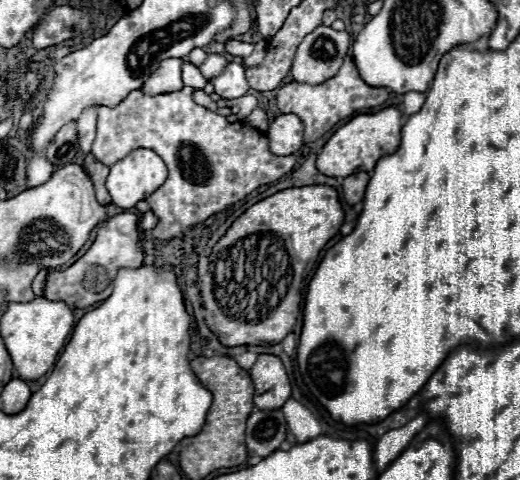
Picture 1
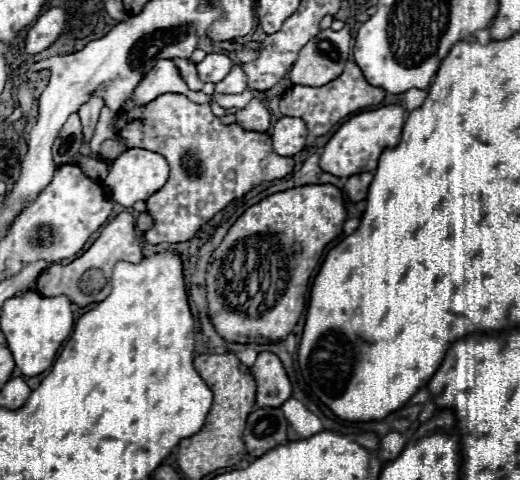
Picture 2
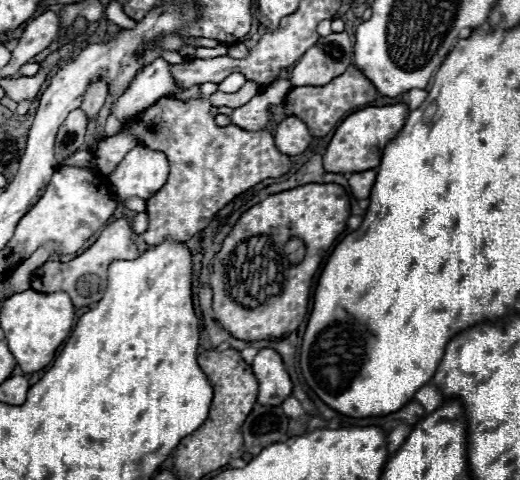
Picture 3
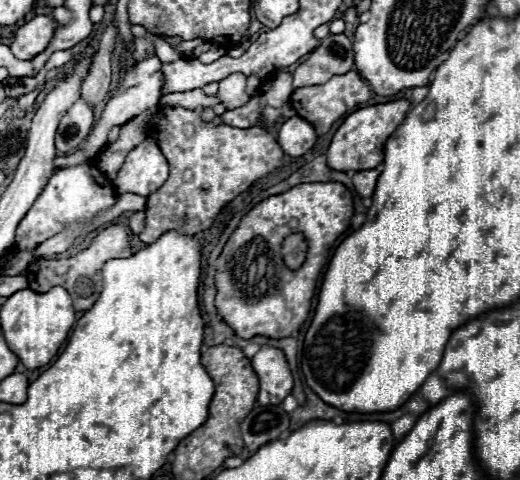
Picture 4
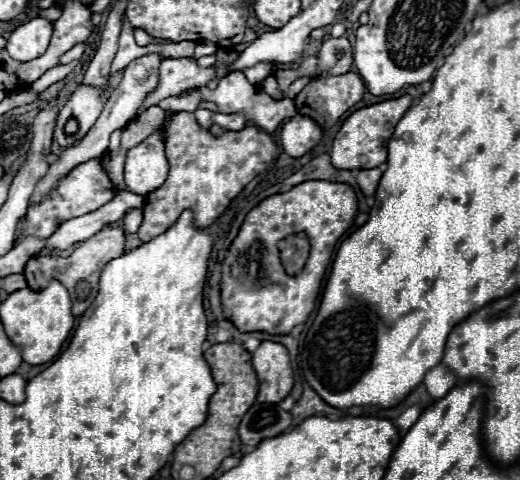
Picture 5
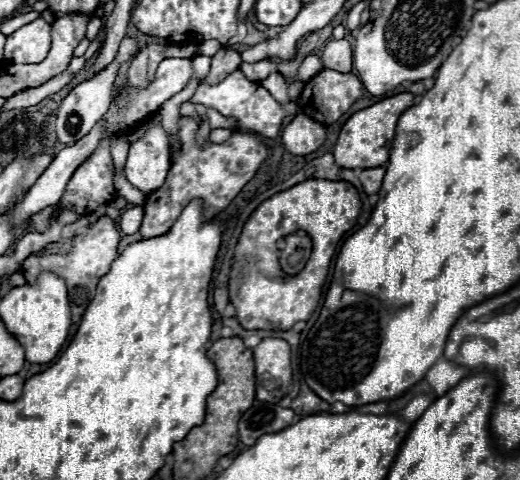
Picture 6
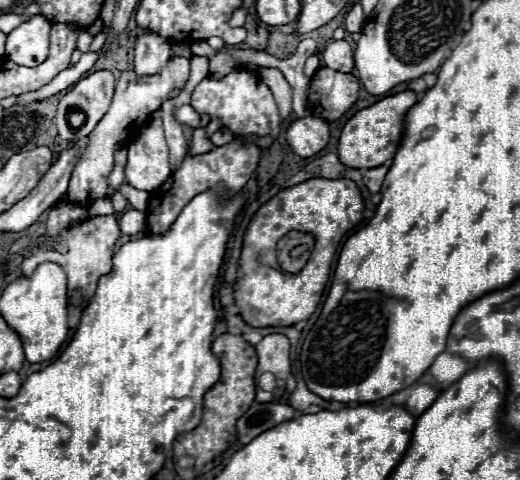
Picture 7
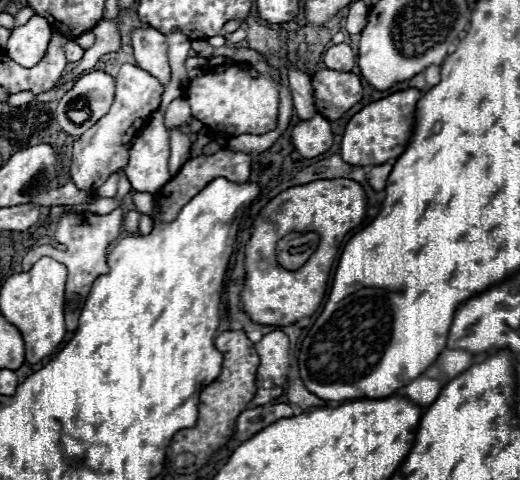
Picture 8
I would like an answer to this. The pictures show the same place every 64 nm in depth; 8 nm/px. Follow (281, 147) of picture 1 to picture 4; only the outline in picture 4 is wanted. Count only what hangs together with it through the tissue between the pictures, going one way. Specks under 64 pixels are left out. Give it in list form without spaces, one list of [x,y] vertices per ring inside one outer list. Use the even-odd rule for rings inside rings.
[[[292,116],[290,120],[286,120],[278,132],[278,144],[290,156],[306,154],[316,144],[316,138],[318,136],[314,126],[300,116]]]

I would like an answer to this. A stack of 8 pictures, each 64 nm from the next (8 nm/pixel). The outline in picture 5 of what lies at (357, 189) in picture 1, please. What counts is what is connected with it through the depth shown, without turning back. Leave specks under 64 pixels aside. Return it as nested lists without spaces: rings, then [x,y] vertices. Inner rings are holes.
[[[372,168],[372,170],[360,170],[356,174],[356,182],[360,186],[360,190],[366,194],[366,196],[372,196],[378,188],[378,182],[382,178],[382,168]]]

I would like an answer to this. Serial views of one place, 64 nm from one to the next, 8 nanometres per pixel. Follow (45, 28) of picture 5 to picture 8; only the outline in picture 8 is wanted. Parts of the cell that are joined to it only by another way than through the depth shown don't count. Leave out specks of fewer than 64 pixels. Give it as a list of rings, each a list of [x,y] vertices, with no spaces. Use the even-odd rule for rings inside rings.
[[[32,16],[24,26],[12,30],[4,52],[16,64],[34,66],[46,52],[50,38],[52,38],[50,24],[42,16]]]

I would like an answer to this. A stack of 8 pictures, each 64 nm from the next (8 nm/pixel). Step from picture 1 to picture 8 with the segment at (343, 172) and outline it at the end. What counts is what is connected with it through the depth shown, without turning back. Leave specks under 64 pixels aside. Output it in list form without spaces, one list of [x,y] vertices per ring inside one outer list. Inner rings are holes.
[[[418,88],[390,94],[378,102],[368,104],[352,116],[342,138],[342,158],[354,166],[378,166],[392,158],[398,158],[412,140],[416,124],[416,104],[422,98]]]

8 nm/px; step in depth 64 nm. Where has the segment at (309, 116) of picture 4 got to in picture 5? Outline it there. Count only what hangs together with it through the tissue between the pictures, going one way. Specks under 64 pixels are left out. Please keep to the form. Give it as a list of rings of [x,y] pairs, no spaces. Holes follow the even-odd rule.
[[[348,72],[340,76],[320,76],[310,80],[294,98],[298,114],[310,116],[324,130],[334,126],[338,118],[362,100],[366,88],[358,74]]]

